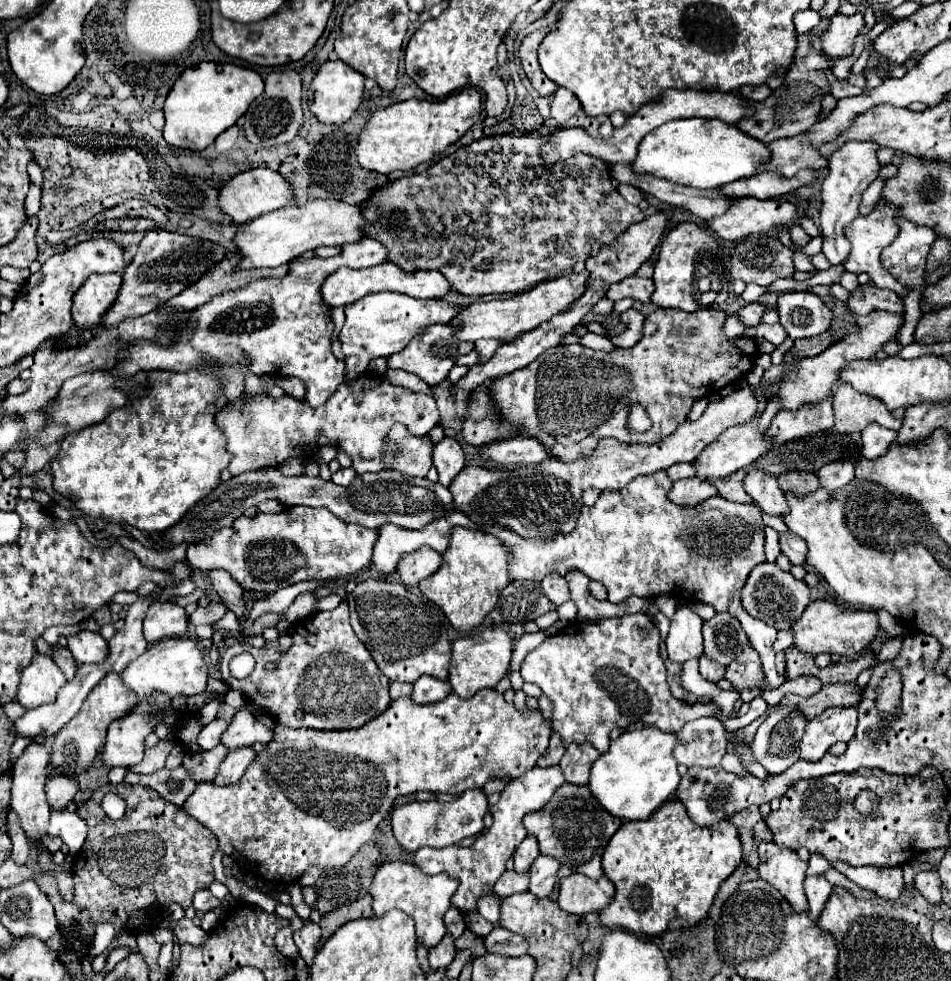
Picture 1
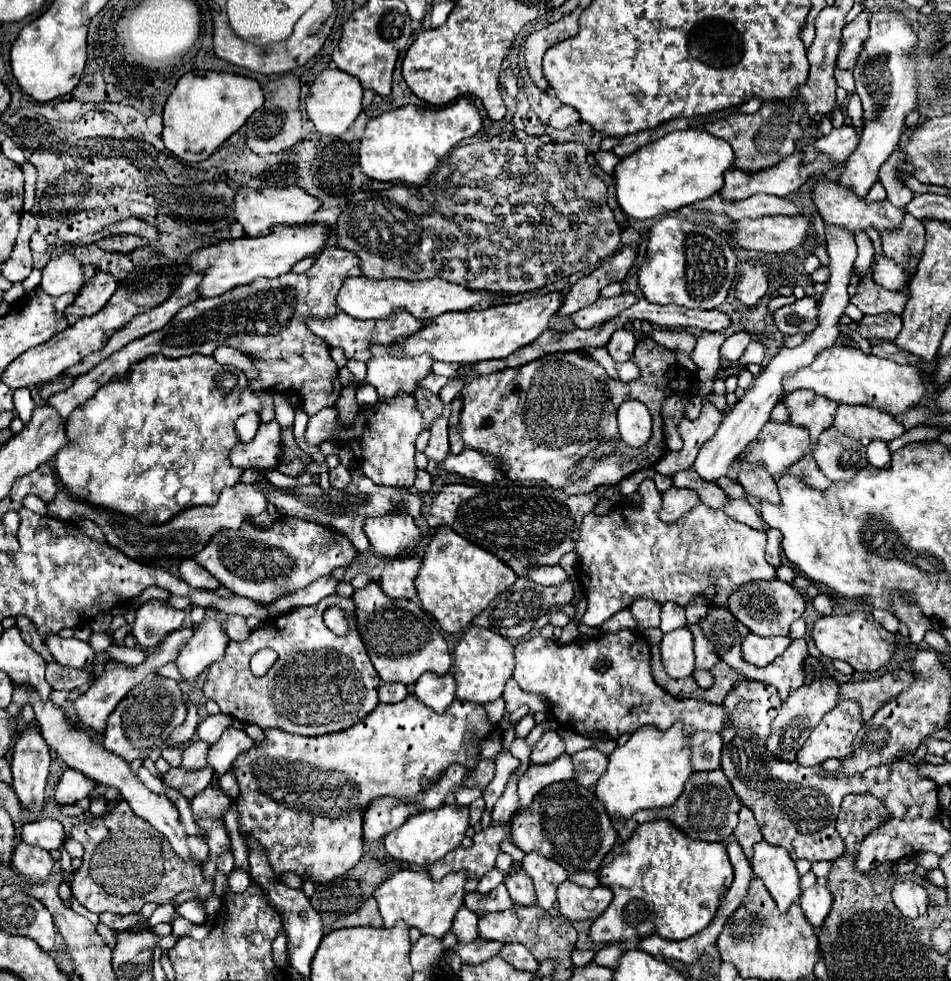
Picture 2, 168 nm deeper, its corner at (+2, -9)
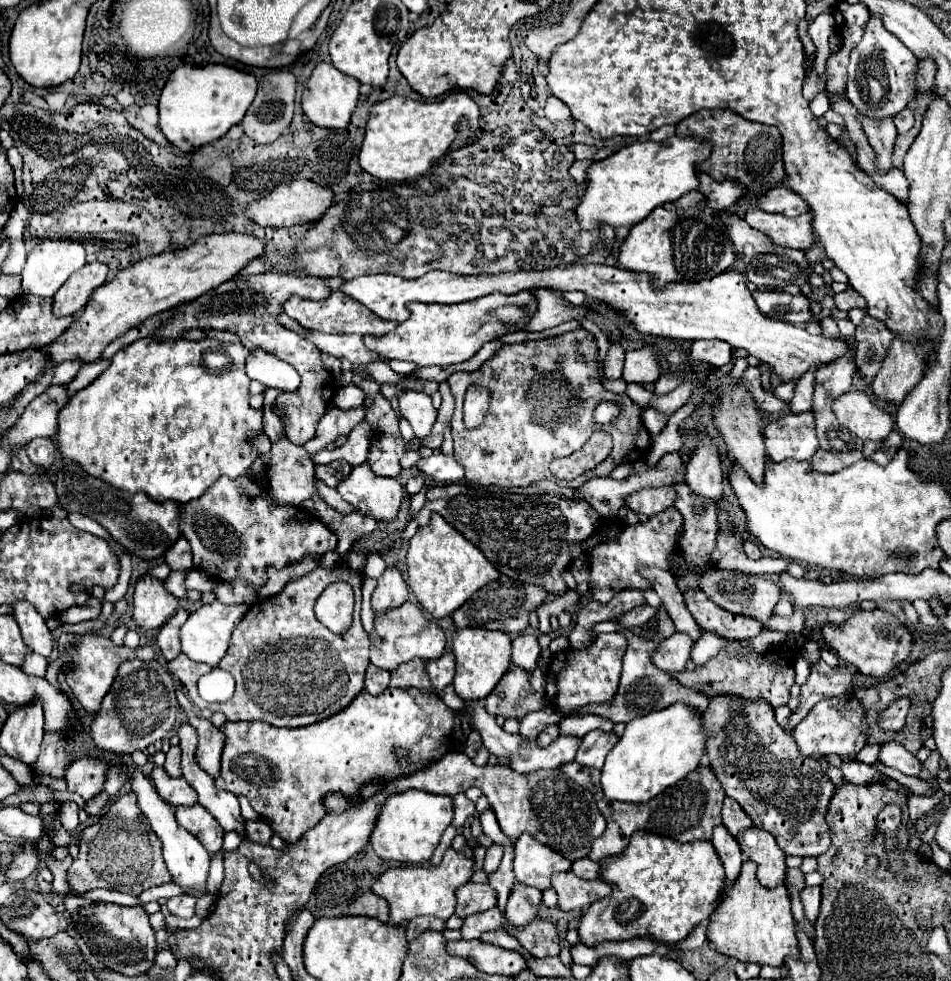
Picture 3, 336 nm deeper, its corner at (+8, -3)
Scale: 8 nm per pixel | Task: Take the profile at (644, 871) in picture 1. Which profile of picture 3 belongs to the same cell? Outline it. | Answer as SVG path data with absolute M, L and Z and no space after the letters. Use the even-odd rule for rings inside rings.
M643 830L633 834L627 850L602 862L601 878L612 887L612 892L611 896L591 904L579 922L579 938L587 946L595 946L605 940L629 940L637 936L653 936L661 944L681 942L697 924L715 912L725 890L725 870L711 842L683 844L675 842L673 838L659 834L655 836Z

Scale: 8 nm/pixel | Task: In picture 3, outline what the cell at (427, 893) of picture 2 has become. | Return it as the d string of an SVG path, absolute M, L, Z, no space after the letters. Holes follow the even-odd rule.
M449 848L439 866L397 866L383 872L375 884L373 892L387 900L389 904L389 924L399 924L401 920L413 920L417 916L437 916L447 920L455 912L455 890L471 880L473 860L465 858L461 852Z

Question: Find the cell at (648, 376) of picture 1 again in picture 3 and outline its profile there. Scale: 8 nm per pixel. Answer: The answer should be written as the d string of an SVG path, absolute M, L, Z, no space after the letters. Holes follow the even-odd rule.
M577 328L573 332L565 332L555 338L533 340L533 342L523 342L523 344L507 344L493 358L489 358L479 370L451 374L447 380L455 396L455 412L453 412L451 430L453 430L453 442L455 442L455 458L459 464L465 466L465 480L481 484L481 486L506 488L526 487L531 482L539 482L539 480L557 482L551 476L547 464L551 464L553 458L569 456L571 452L579 450L595 430L611 432L613 452L593 470L593 478L609 476L611 470L623 462L643 460L651 448L651 434L647 432L641 420L643 408L637 402L633 402L627 394L613 394L601 386L595 352L597 352L595 338L585 328ZM469 386L487 388L491 394L489 414L479 428L467 428L463 422L463 398ZM601 400L619 402L623 406L623 416L611 424L597 424L593 420L593 410L597 408Z

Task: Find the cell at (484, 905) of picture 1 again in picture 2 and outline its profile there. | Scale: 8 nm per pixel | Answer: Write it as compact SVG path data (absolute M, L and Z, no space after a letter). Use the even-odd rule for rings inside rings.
M491 868L491 870L481 878L481 882L479 882L479 886L477 886L477 892L485 894L485 892L497 888L503 880L505 880L505 874L503 874L501 870L497 870L497 868Z

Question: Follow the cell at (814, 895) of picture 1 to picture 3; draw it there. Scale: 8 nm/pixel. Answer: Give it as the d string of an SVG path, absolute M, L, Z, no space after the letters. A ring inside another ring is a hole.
M807 886L801 892L801 900L803 900L803 906L805 906L807 920L815 922L817 914L819 914L819 906L821 906L821 886Z

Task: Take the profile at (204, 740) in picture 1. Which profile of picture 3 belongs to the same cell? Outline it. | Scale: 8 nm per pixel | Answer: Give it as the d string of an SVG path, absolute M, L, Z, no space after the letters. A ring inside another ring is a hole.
M171 746L171 750L167 752L165 770L167 770L167 774L171 774L173 778L179 778L179 776L181 776L181 750L179 750L179 746Z

